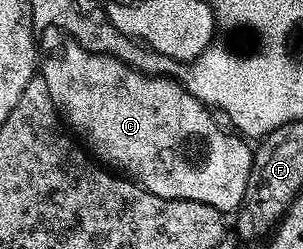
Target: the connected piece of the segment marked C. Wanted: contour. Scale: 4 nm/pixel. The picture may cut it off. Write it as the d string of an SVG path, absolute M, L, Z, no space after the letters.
M58 27L41 28L36 46L40 52L40 74L44 81L48 81L48 94L59 116L89 148L99 164L134 180L144 189L156 193L156 197L200 201L223 213L237 212L248 185L254 153L243 136L231 133L221 122L218 124L213 119L215 116L211 108L195 96L178 91L174 83L162 83L162 79L142 79L142 75L135 75L135 67L120 62L117 57L89 51Z

